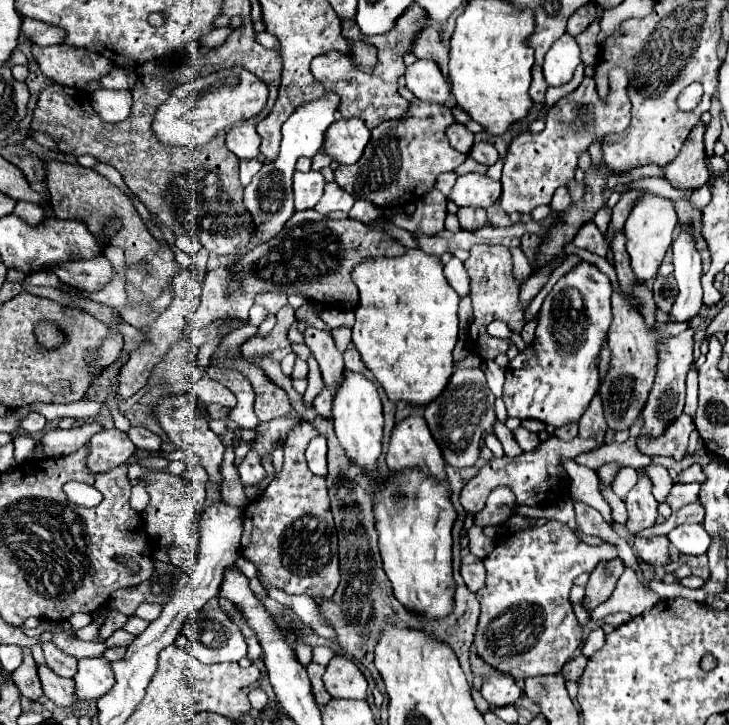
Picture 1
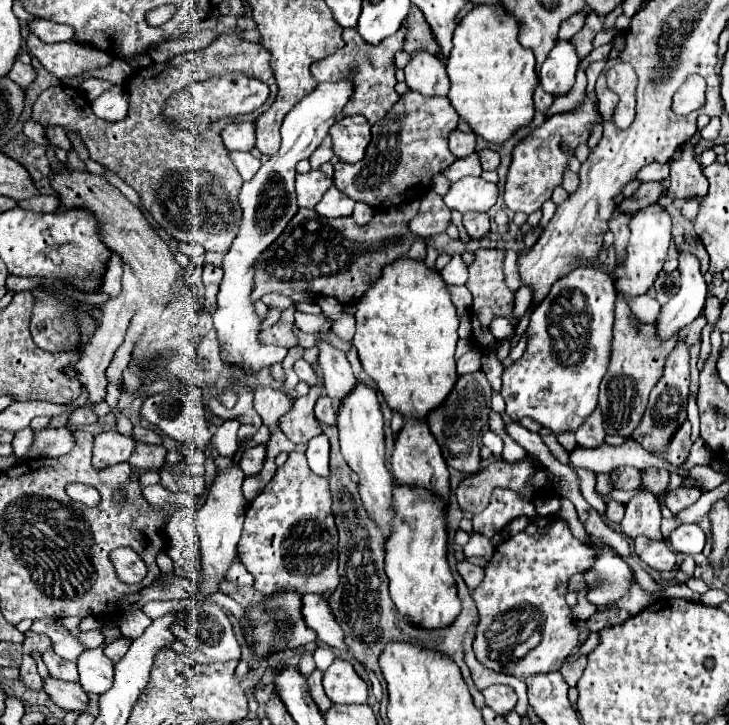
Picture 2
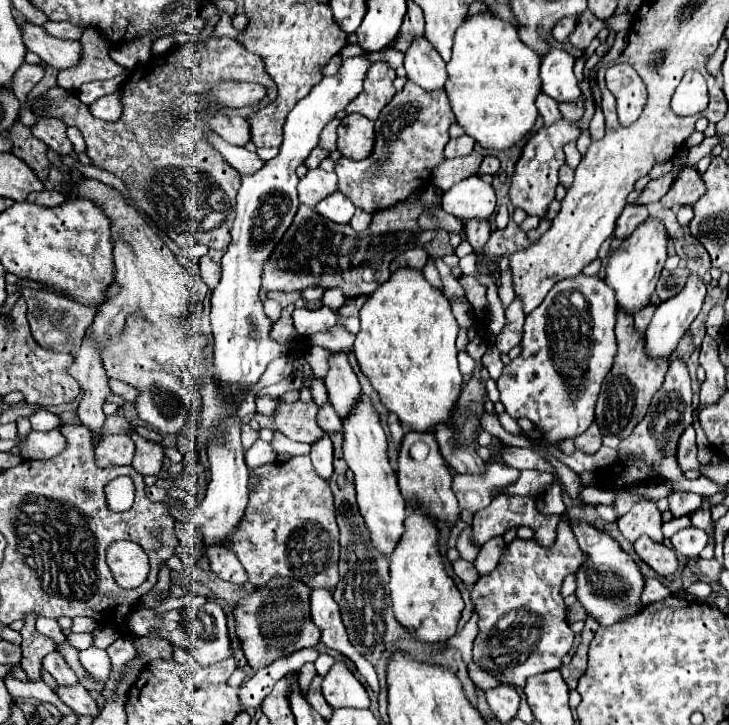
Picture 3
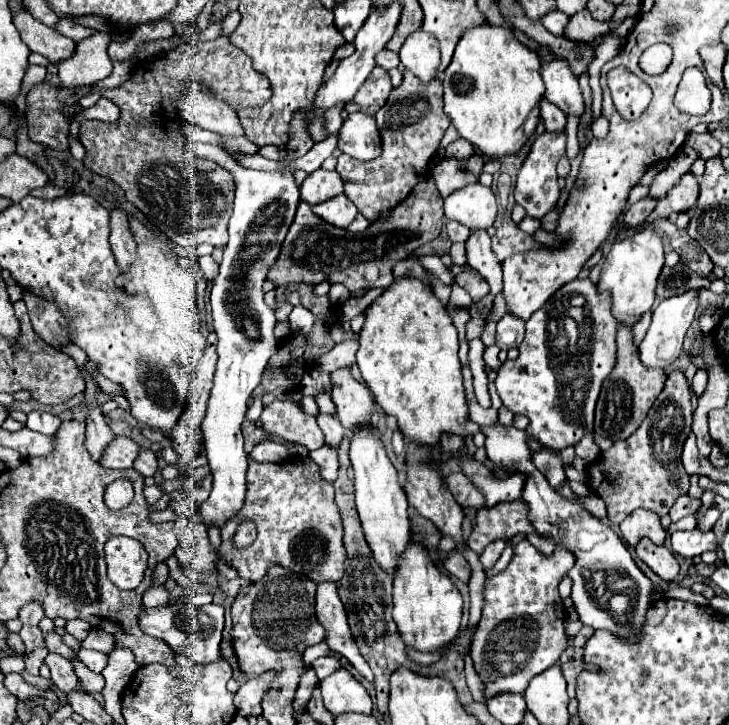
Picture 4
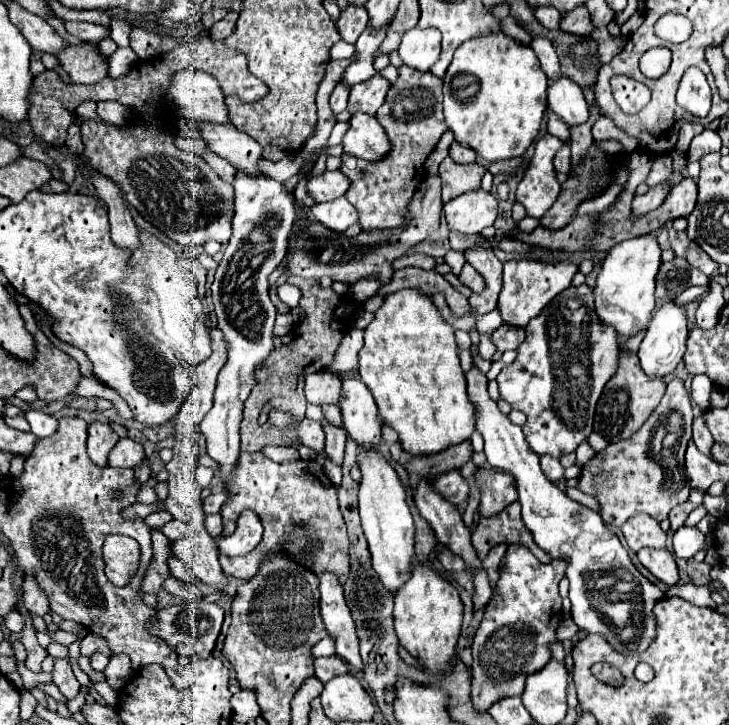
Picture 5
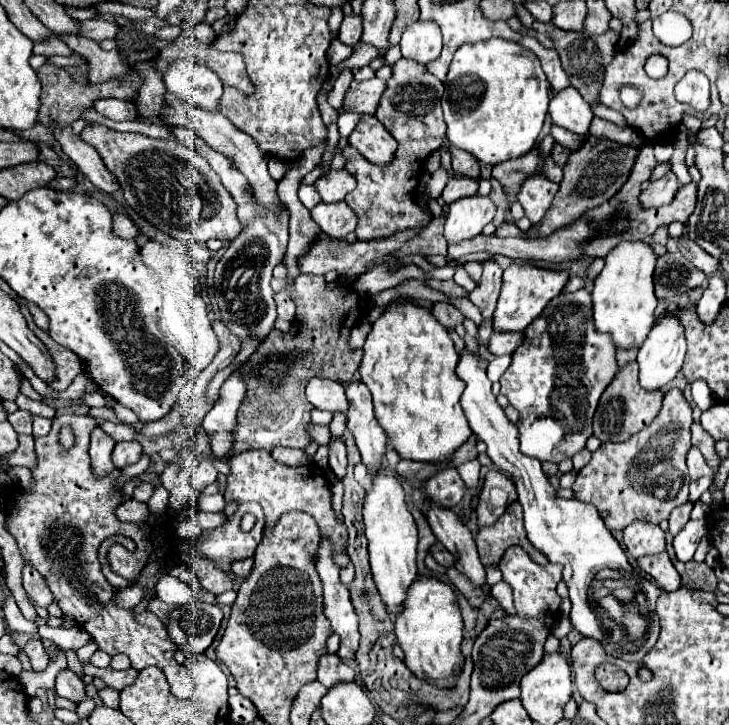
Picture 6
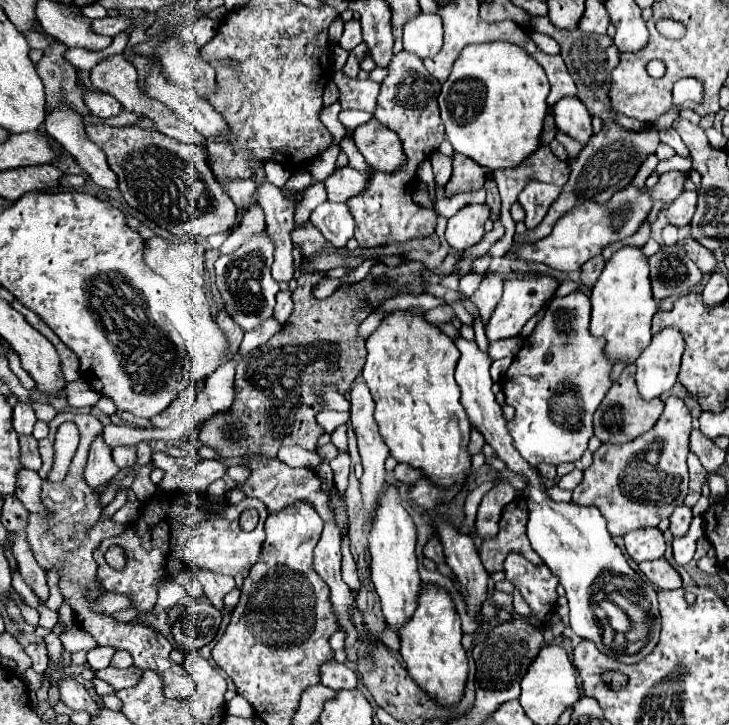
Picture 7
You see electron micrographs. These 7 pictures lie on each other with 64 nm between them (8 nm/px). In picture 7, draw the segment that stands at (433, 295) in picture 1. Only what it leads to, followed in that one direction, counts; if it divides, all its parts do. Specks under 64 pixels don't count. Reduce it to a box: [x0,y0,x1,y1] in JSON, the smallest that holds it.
[362,310,470,486]

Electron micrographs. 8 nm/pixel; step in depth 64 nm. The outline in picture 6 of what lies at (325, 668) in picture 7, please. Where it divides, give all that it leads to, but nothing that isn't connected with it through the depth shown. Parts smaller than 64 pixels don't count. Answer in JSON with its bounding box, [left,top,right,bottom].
[318,654,354,688]

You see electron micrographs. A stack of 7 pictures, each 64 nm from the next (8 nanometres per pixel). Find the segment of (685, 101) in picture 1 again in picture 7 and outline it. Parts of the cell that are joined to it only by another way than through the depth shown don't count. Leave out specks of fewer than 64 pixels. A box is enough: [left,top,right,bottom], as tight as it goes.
[674,78,702,106]

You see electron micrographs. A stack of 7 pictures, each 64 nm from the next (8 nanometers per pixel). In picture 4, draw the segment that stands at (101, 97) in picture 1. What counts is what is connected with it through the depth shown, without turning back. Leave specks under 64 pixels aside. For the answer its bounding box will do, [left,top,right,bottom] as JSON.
[82,98,120,122]

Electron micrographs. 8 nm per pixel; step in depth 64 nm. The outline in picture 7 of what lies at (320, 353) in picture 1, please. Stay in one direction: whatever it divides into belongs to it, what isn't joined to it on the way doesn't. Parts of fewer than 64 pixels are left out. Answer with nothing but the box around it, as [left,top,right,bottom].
[350,380,388,524]

